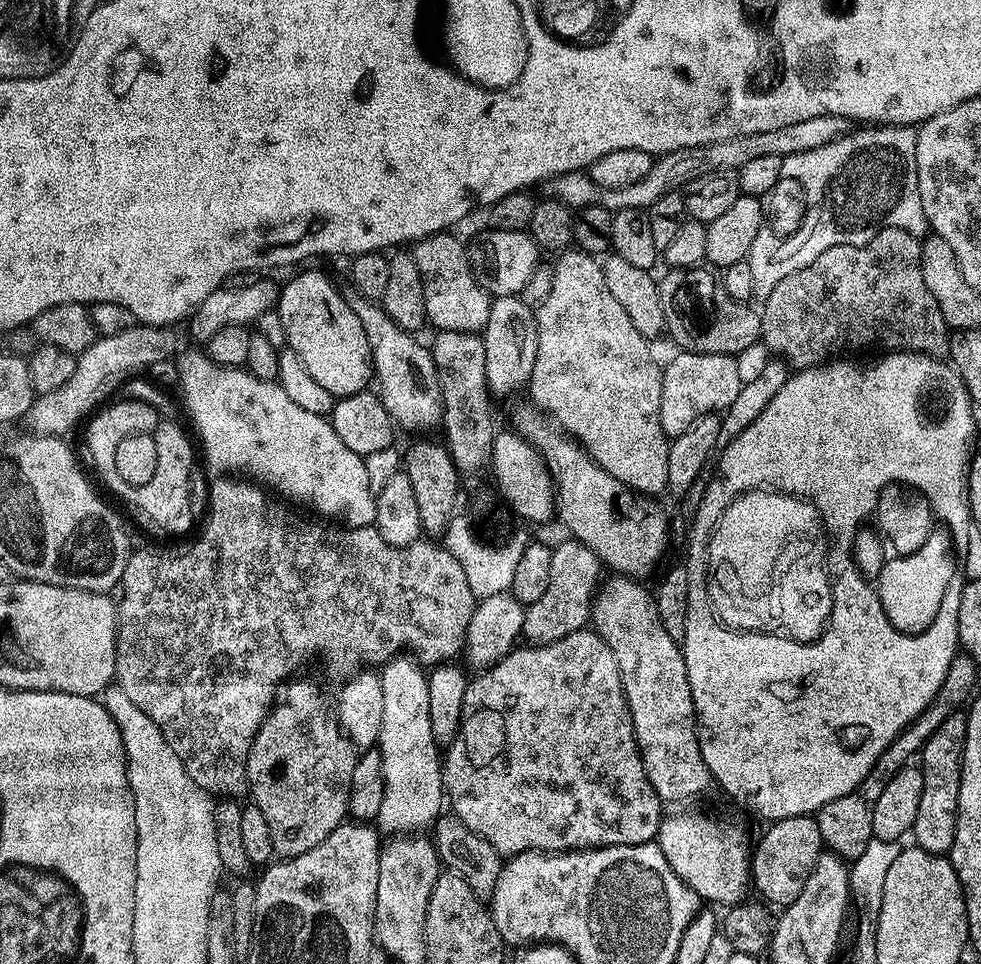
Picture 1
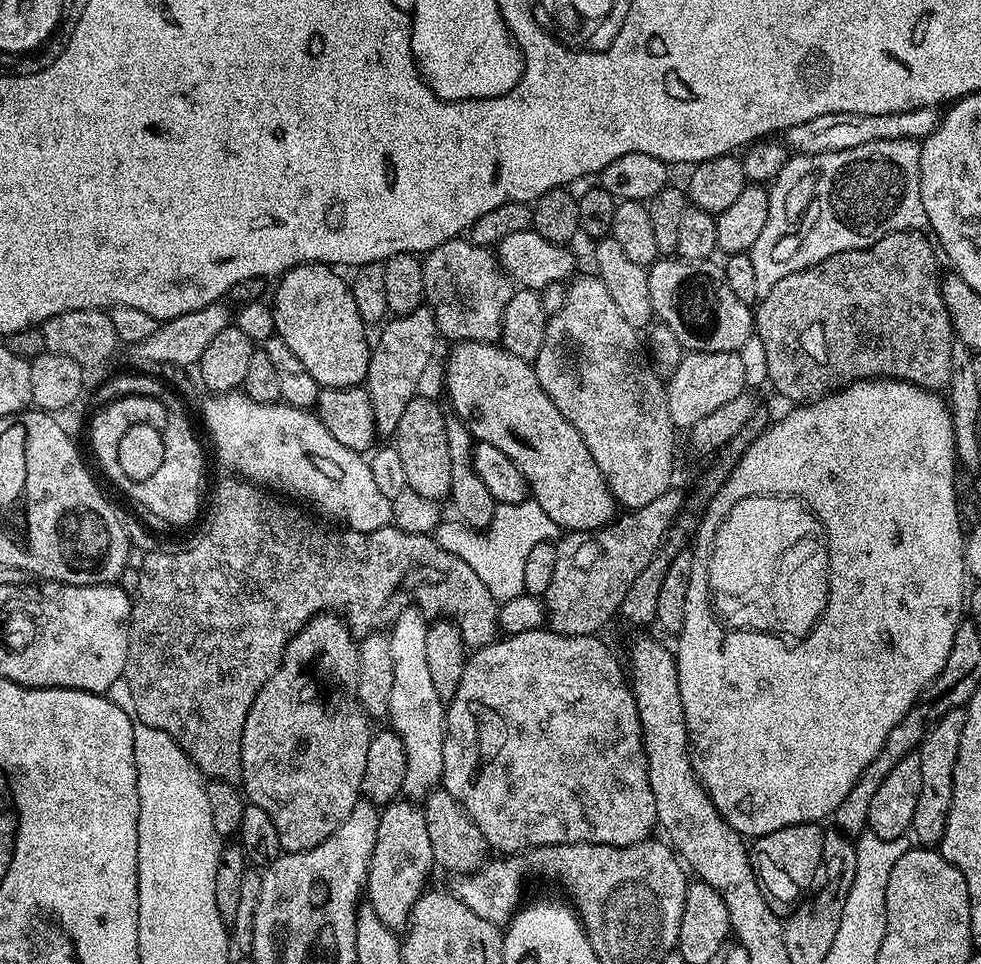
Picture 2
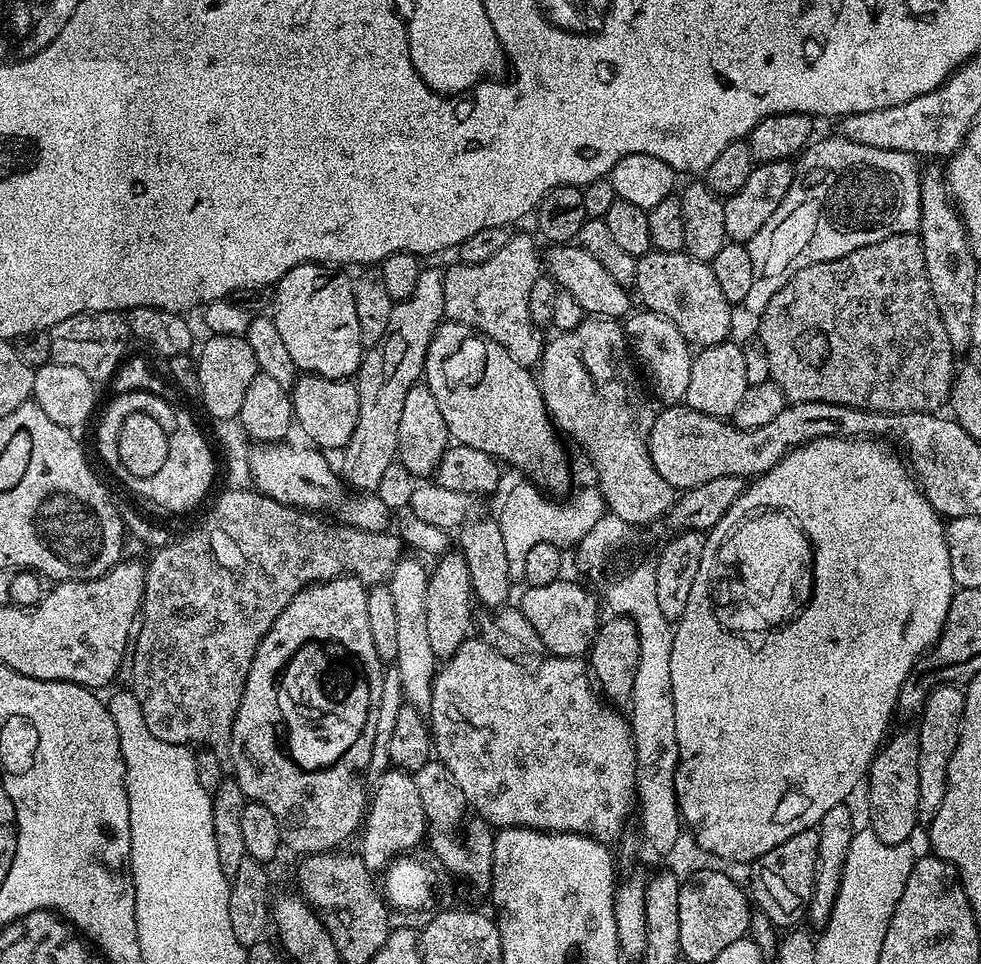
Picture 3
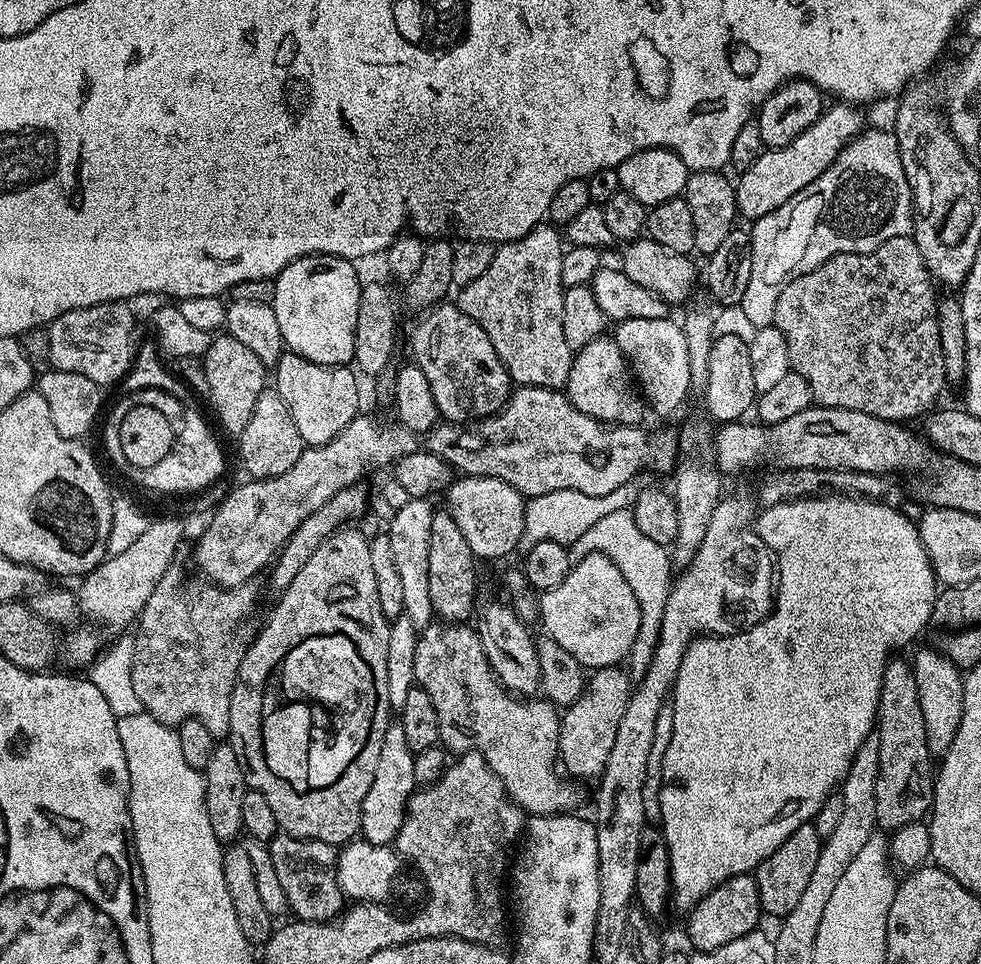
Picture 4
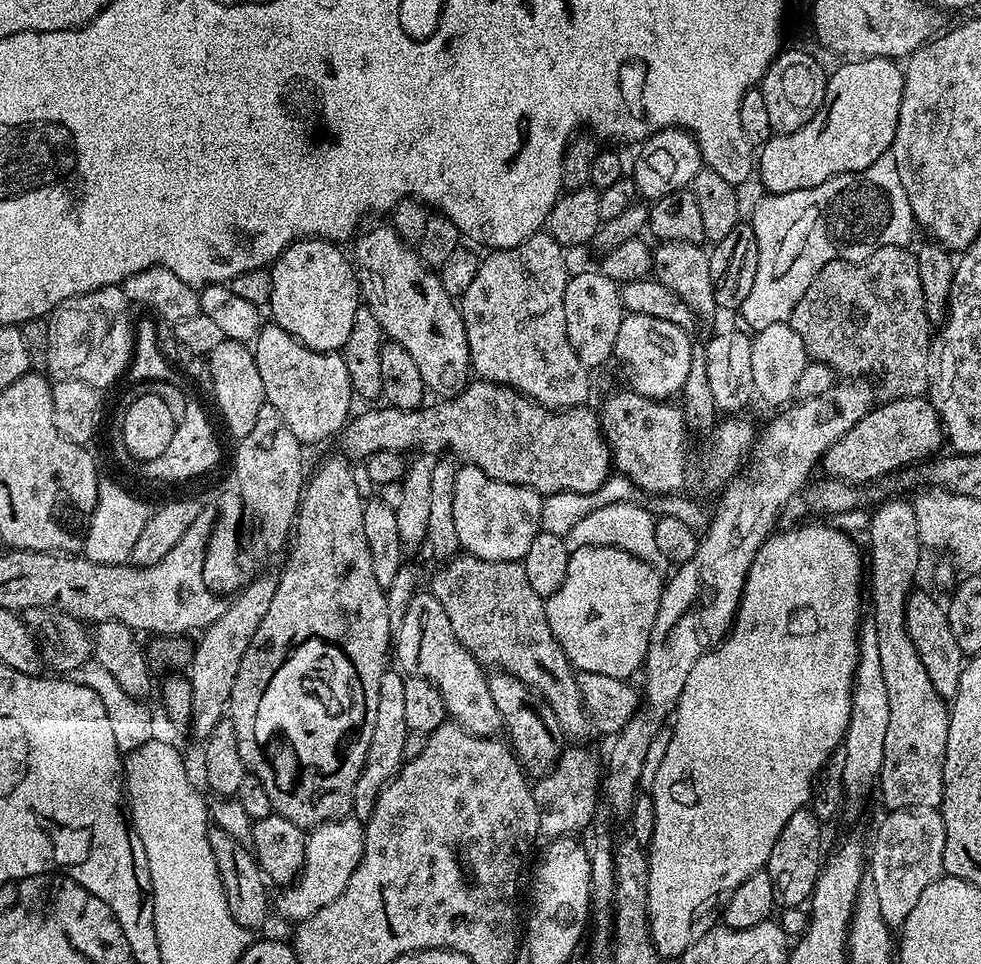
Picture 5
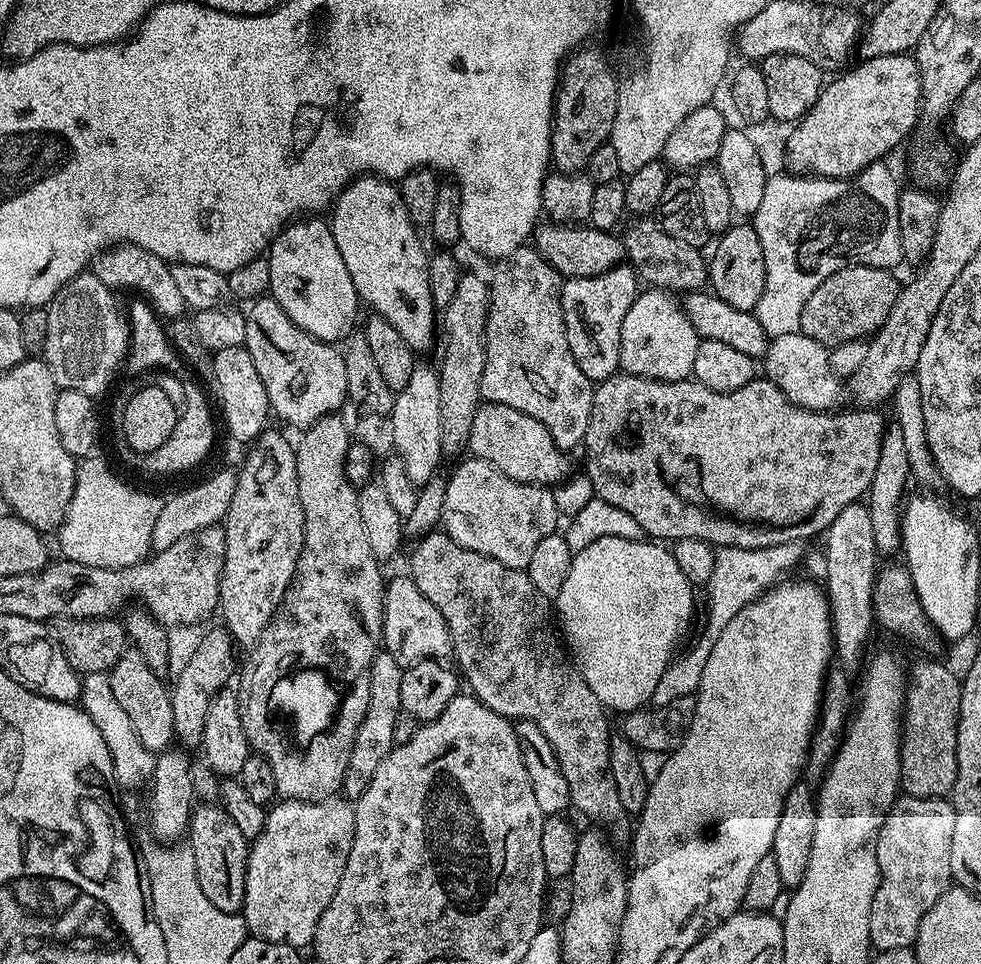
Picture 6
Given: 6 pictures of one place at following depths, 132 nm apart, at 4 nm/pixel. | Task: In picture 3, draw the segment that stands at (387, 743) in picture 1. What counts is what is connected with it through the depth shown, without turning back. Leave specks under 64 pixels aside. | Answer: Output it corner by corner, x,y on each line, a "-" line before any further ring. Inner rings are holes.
405,555
401,558
387,581
396,608
398,654
394,661
394,669
401,678
401,693
405,701
415,708
428,710
432,706
432,679
438,671
438,661
430,646
426,630
426,590
429,569
426,564
424,568
423,559
412,556

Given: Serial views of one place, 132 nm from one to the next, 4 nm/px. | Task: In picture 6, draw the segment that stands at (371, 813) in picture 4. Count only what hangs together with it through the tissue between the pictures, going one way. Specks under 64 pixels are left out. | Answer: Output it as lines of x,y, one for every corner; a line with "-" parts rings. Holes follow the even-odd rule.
387,650
376,653
370,666
370,702
366,706
366,714
362,718
362,726
358,726
358,734
354,734
354,750
350,750
350,762
344,775
343,799
354,802
362,798
366,786
370,786
370,778
382,766
382,758
392,753
394,747
394,722
401,716
402,674
404,668

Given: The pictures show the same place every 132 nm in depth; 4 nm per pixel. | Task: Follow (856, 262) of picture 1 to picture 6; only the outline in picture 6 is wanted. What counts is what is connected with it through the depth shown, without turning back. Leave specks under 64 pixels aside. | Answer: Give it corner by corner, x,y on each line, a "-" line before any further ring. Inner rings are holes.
853,264
851,268
830,274
830,278
826,278
826,282
822,282
806,302
800,331
825,346
871,337
886,322
900,294
901,281
896,281
892,275
887,268
871,268
865,264

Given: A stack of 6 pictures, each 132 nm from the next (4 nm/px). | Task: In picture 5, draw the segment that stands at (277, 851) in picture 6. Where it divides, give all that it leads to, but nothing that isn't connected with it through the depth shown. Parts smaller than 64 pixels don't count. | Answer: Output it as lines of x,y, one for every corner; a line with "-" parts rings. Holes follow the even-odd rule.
355,818
331,820
329,824
320,824
311,829
306,836
306,858
304,868
298,879
291,886
285,887
280,897
275,897
274,908
291,922
299,922
318,914
322,906
334,902
342,890
346,890
346,882
350,882
350,874
358,866
364,853
364,824

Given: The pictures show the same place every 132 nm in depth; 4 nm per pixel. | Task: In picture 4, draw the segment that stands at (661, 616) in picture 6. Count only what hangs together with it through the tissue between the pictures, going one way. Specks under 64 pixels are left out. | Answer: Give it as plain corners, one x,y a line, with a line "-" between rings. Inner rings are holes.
591,552
586,558
575,561
571,570
549,592
543,593
538,600
538,620
544,623
543,631
562,650
574,654
585,670
598,668
615,668
621,662
627,661
628,652
634,646
634,638
638,638
640,625
640,607
638,598
634,598
634,590
622,578
622,570
614,566
614,562
601,552

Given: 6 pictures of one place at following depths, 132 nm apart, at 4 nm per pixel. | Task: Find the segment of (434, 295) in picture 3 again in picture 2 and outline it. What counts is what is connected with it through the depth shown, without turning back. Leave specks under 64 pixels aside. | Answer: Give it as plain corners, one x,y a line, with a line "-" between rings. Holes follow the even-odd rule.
427,306
389,319
380,330
380,337
377,340
375,337
370,348
366,387
370,394
370,406
374,406
377,433
381,437
392,438
398,430
398,418
402,418
408,403
418,394
419,388
416,387
436,352
438,333
434,314

